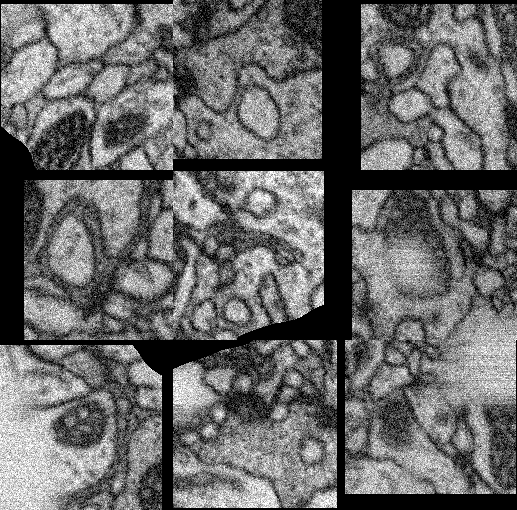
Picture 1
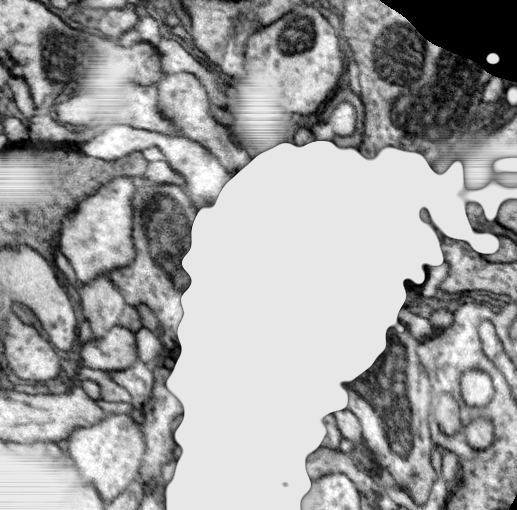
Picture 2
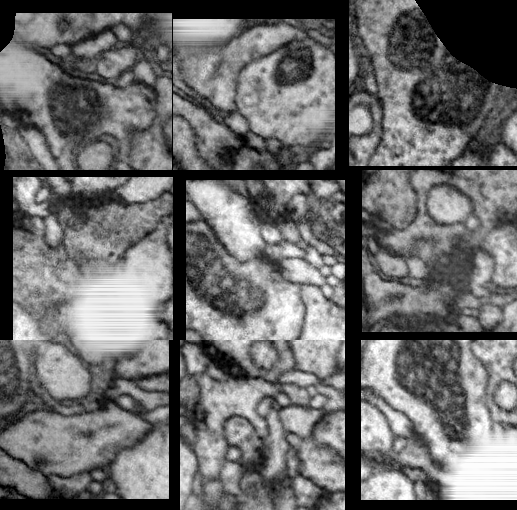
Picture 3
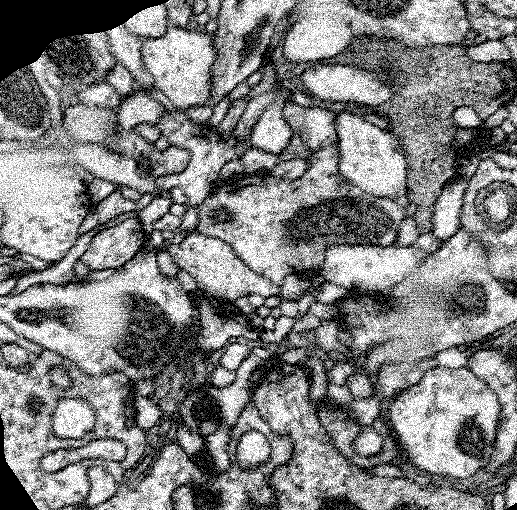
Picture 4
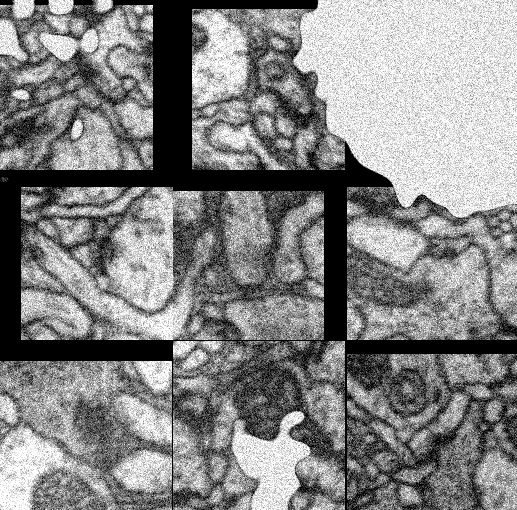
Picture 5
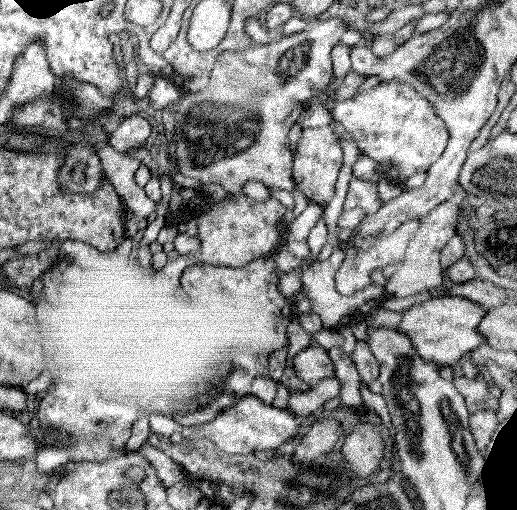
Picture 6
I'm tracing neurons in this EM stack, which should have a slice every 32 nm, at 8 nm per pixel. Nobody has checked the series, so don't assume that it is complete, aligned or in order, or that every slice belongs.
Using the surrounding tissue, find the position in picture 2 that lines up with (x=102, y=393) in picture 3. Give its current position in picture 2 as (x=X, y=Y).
(x=68, y=376)

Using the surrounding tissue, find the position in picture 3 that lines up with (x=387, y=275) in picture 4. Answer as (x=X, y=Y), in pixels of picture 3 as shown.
(x=226, y=205)

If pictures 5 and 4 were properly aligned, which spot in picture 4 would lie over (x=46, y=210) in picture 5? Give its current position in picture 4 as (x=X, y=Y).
(x=140, y=209)

